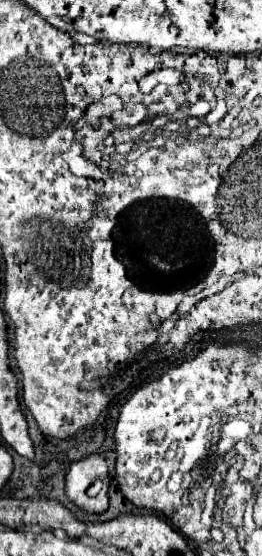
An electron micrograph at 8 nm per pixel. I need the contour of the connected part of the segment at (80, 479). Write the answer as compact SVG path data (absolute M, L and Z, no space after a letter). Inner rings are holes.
M90 455L70 465L66 475L66 495L82 513L104 513L108 509L108 463L102 455ZM102 479L104 487L96 497L88 497L88 487Z

